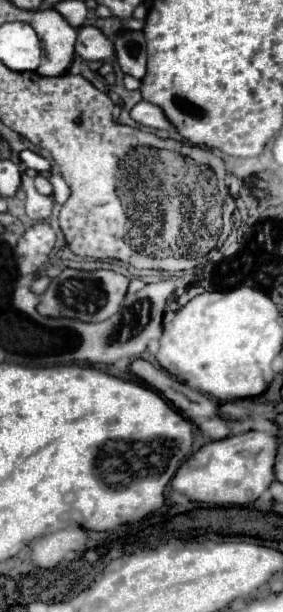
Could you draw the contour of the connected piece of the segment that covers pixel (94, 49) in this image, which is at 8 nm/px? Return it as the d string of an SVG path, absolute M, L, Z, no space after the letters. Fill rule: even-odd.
M81 26L75 54L85 60L109 60L113 58L113 42L97 26Z

